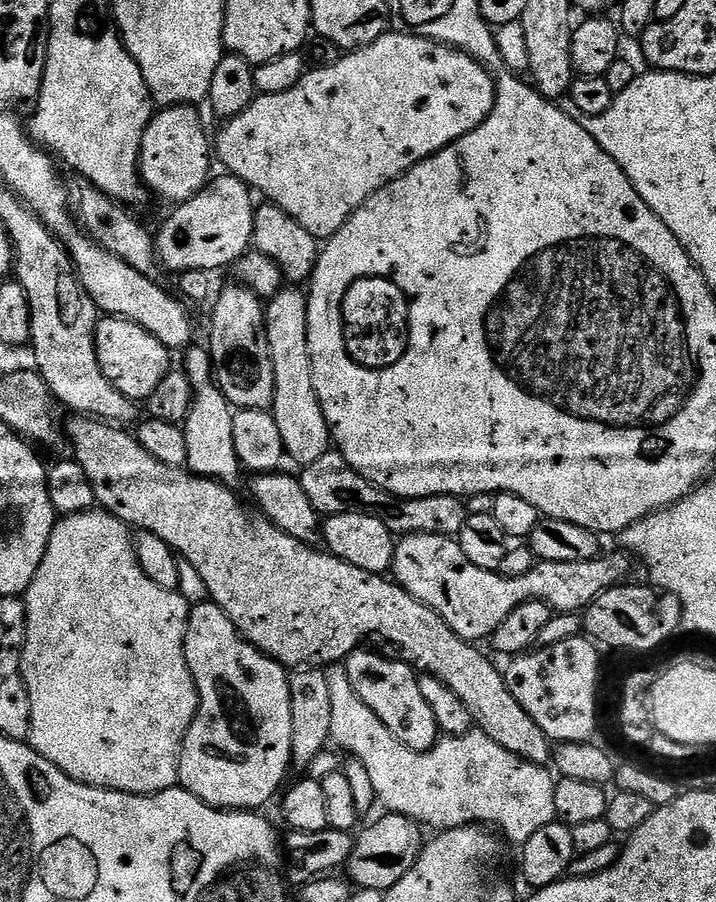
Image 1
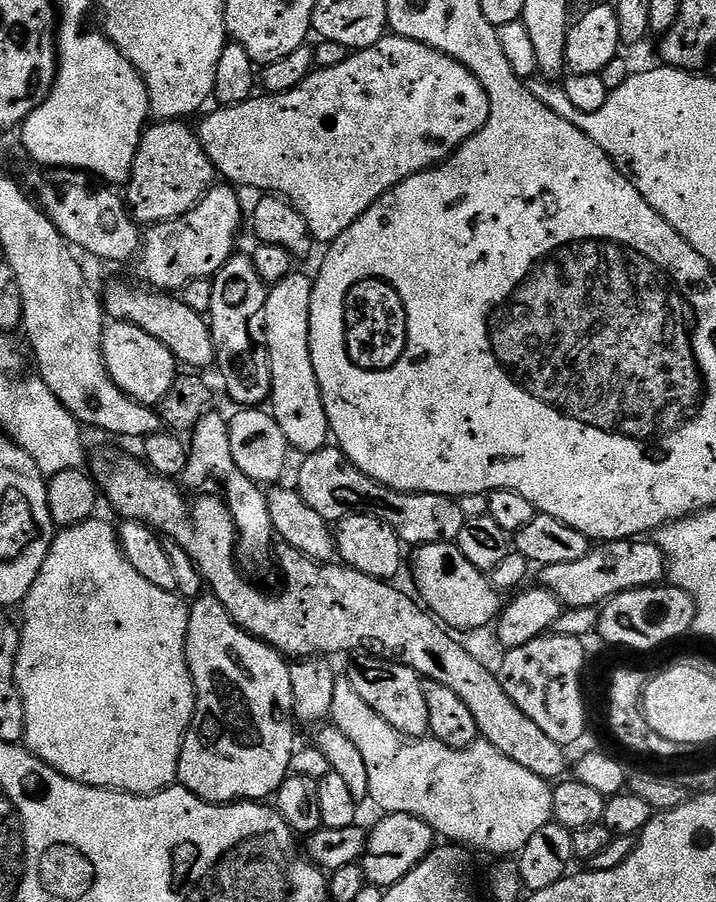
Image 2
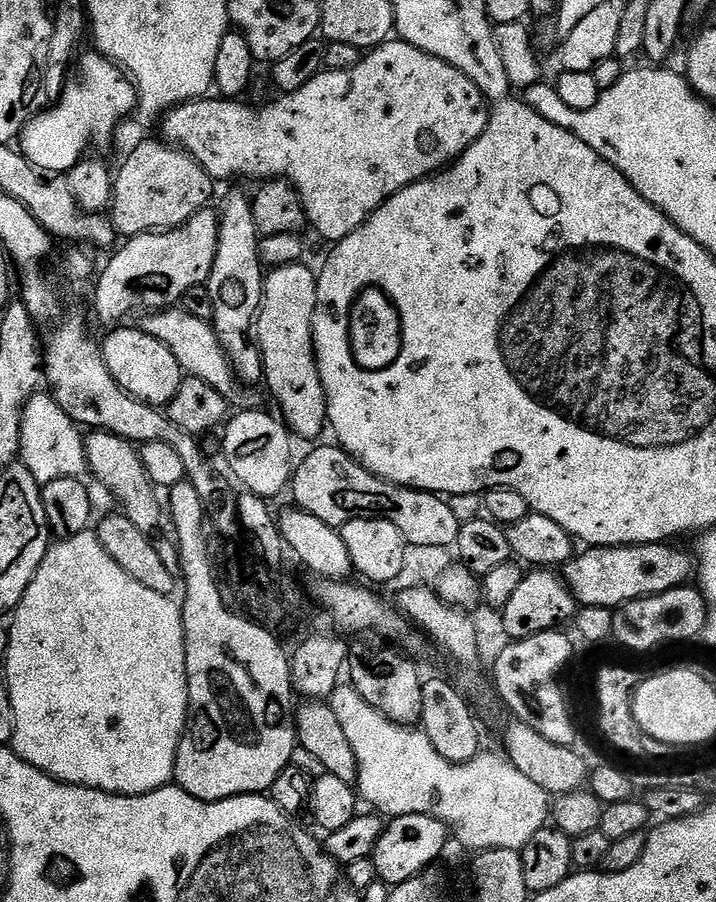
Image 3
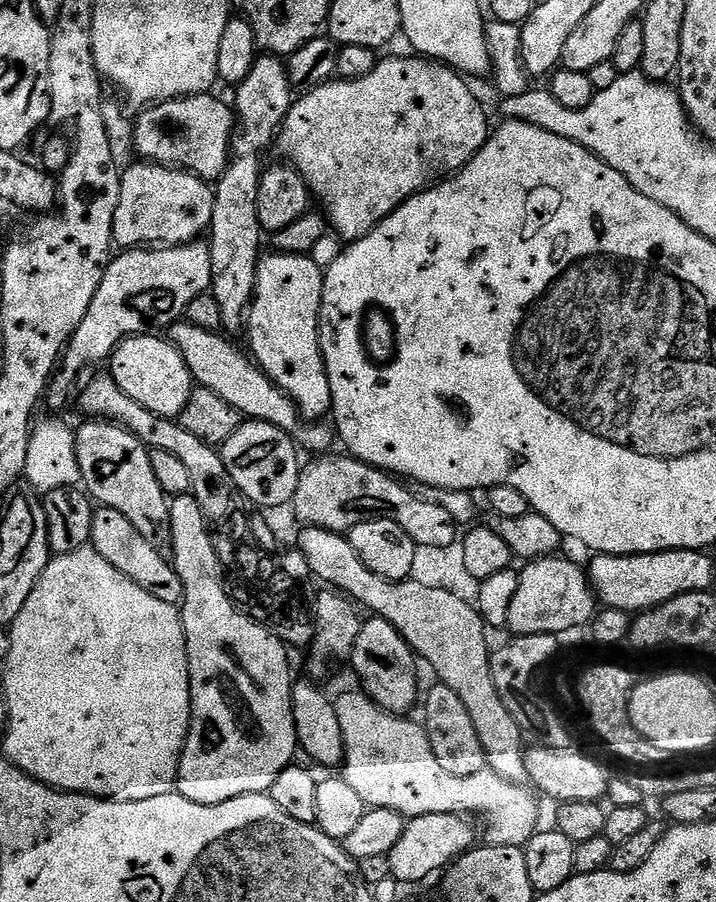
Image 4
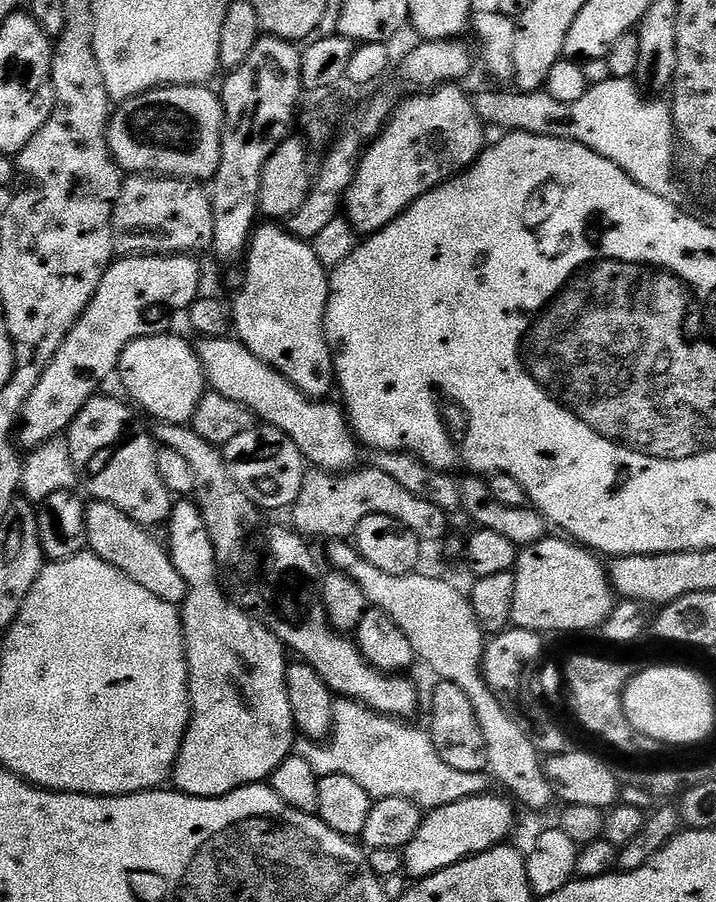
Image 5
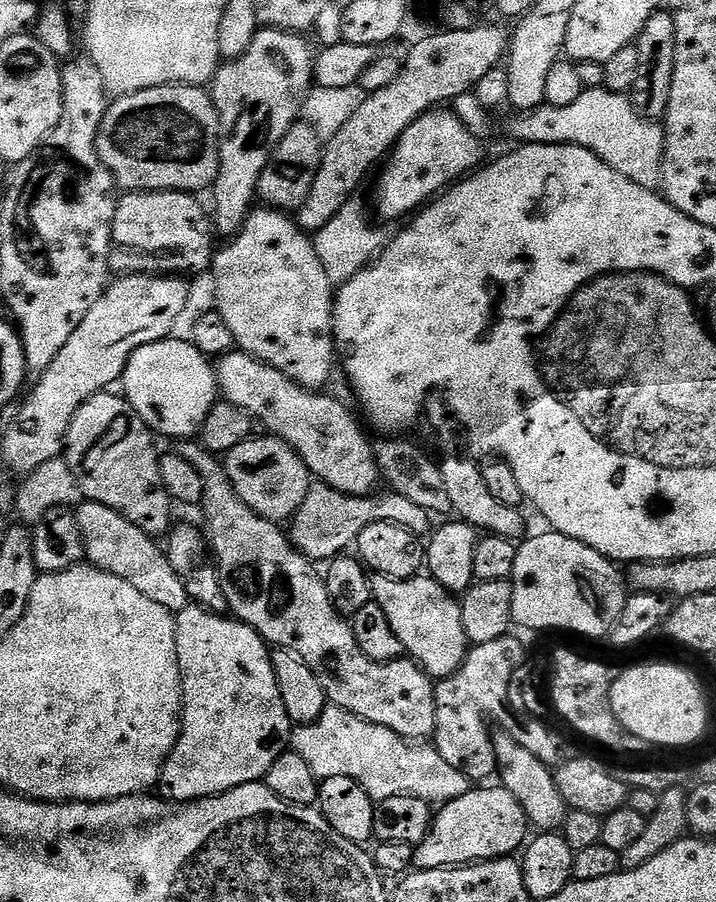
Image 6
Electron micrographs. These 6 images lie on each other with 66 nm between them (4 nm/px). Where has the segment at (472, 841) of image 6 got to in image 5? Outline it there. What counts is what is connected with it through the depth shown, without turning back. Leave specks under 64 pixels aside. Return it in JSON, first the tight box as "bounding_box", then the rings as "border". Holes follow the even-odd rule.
{"bounding_box":[402,795,514,878],"border":[[[492,795],[467,796],[465,800],[431,809],[420,823],[418,834],[414,834],[412,841],[402,850],[403,871],[409,872],[412,878],[433,876],[438,870],[505,843],[514,824],[513,805],[503,795]]]}

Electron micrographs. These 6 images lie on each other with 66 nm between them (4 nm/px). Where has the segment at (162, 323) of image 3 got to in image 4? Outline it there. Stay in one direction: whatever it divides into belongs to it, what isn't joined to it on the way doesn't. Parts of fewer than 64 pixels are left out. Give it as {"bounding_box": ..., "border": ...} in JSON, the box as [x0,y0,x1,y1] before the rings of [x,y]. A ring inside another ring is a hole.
{"bounding_box":[170,322,334,453],"border":[[[177,322],[170,329],[171,342],[182,354],[186,366],[192,372],[193,381],[199,387],[214,390],[214,394],[219,394],[223,400],[230,402],[230,406],[234,406],[234,410],[238,410],[241,417],[278,426],[288,433],[305,453],[327,453],[331,449],[328,447],[331,446],[332,440],[334,444],[333,429],[324,422],[305,422],[294,401],[261,370],[255,359],[247,355],[244,357],[227,338],[229,339],[227,335],[220,332],[202,330],[202,326],[187,322]]]}

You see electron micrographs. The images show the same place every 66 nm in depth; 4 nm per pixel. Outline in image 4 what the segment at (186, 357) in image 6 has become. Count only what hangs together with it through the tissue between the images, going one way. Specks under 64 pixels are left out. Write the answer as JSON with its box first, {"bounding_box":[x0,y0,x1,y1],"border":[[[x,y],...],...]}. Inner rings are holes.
{"bounding_box":[110,335,194,418],"border":[[[163,335],[128,336],[112,351],[110,375],[121,390],[138,402],[138,406],[146,406],[146,410],[161,418],[178,418],[190,398],[194,381],[192,372],[171,339],[164,337],[163,340],[160,336]]]}

